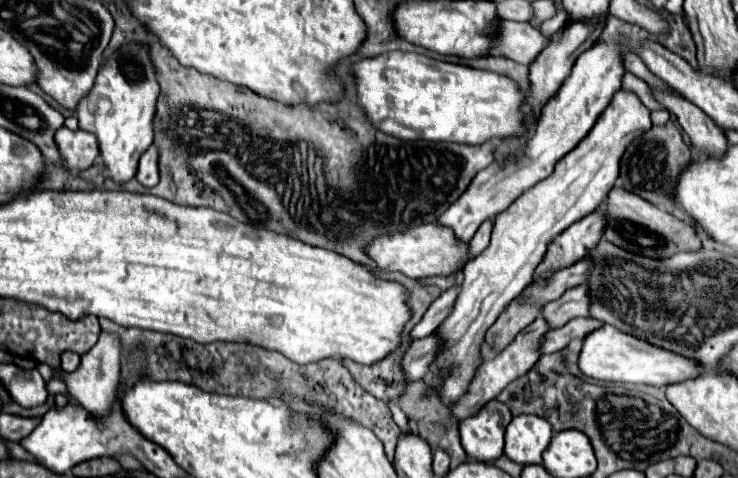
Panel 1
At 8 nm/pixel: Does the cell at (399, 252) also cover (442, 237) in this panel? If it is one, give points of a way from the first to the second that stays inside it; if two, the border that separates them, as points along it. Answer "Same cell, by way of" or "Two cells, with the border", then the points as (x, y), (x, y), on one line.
Same cell, by way of (420, 247)

